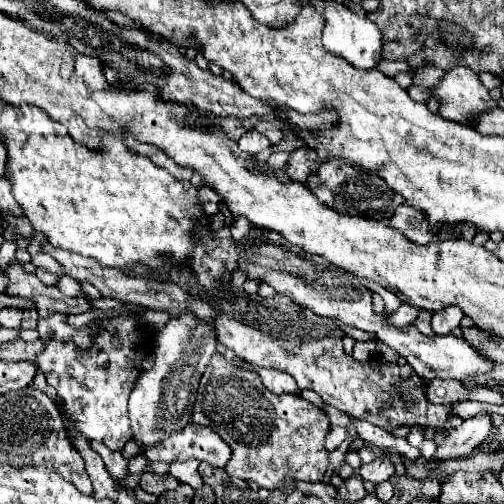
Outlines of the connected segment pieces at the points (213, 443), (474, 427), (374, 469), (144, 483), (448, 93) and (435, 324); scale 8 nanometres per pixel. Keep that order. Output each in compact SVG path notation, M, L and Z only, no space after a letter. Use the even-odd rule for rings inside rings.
M186 426L180 432L174 432L164 442L144 448L144 454L150 460L160 462L176 462L176 460L190 460L196 458L200 462L208 462L212 466L224 468L230 460L230 448L212 432L212 428L198 428Z
M480 412L472 418L466 418L458 428L448 430L446 436L436 432L436 460L448 460L448 458L464 458L468 456L494 428L492 426L492 414Z
M380 456L376 458L374 462L370 464L364 464L360 468L360 476L364 480L370 480L370 482L384 482L384 480L390 480L394 476L394 464L390 458L386 456Z
M142 474L140 480L138 480L138 486L142 490L146 490L148 494L154 494L154 496L160 496L162 492L166 490L174 490L178 486L178 480L172 478L170 474L164 474L164 476L156 476L156 474Z
M454 66L446 70L440 84L430 88L430 92L440 102L438 114L460 124L468 124L480 112L496 106L496 100L490 98L488 88L480 82L480 76L468 66Z
M448 306L440 312L434 312L432 316L432 328L438 336L442 334L450 334L456 326L460 326L460 320L464 318L464 312L460 312L460 308L456 306Z

